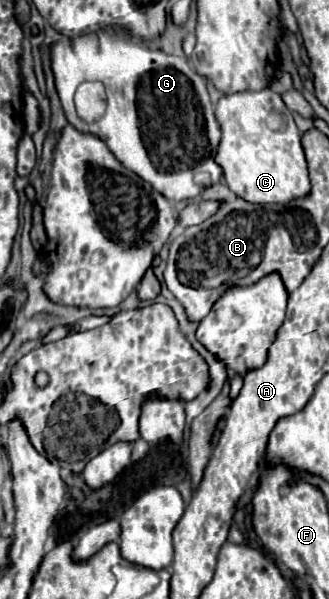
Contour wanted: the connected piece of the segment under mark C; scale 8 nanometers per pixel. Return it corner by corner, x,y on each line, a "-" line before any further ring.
271,89
223,95
217,101
215,117
221,127
215,163
223,169
227,187
237,197
249,203
289,203
309,193
301,133
281,95

